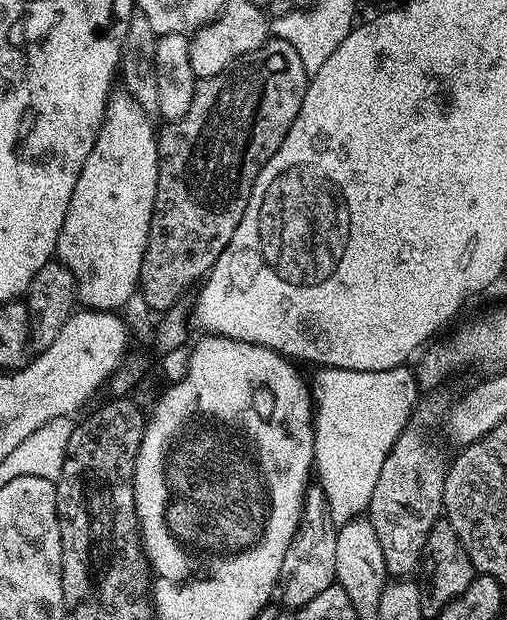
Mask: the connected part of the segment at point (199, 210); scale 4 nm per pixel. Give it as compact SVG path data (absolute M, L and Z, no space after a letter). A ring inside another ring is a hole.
M270 39L262 47L258 47L233 61L227 69L223 69L218 75L210 75L197 80L194 99L190 99L190 107L186 111L186 115L182 115L177 121L168 121L165 124L165 129L161 128L159 130L156 142L158 155L160 156L160 162L158 163L158 191L154 199L154 211L152 212L152 221L148 232L146 251L142 259L142 271L140 272L138 286L139 296L141 298L144 296L144 301L150 308L163 311L181 304L183 297L180 296L192 284L195 286L197 282L207 277L209 271L214 267L218 255L222 255L222 251L226 251L226 243L230 243L230 239L234 239L234 230L238 227L238 223L242 223L246 203L250 203L252 188L262 171L262 167L266 167L266 163L274 155L274 151L278 151L282 139L286 139L286 135L298 115L298 107L302 107L302 99L306 99L309 80L310 75L306 71L306 67L302 67L302 58L298 55L298 51L294 47L290 47L290 43L279 39Z

